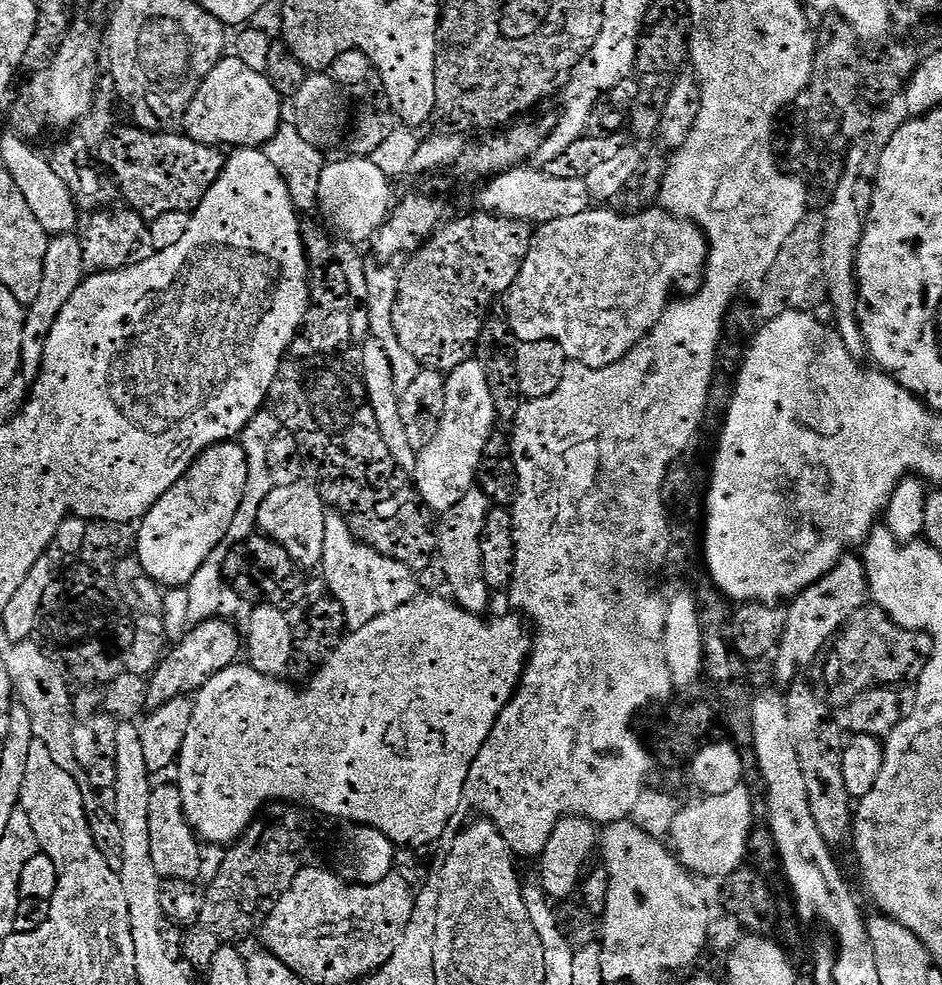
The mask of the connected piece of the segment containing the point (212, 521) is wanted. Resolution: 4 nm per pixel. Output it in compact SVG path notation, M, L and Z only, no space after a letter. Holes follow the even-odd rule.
M223 440L212 444L197 456L195 462L182 475L178 482L170 487L166 494L159 497L151 509L156 512L156 528L164 532L184 532L184 540L192 536L192 544L204 536L204 540L212 540L212 532L216 532L216 543L229 528L236 512L244 505L248 494L249 453L235 440ZM208 460L208 464L204 464Z

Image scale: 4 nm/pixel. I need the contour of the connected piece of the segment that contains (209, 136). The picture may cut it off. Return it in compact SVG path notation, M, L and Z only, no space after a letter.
M228 54L210 70L203 80L202 91L195 95L192 107L195 124L187 128L186 134L208 147L256 150L265 147L281 131L282 105L283 97L264 73L247 66L235 54Z

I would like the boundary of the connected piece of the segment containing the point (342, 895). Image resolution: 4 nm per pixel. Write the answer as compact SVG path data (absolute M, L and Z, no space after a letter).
M308 869L308 876L299 873L290 890L272 904L264 924L262 944L273 955L284 958L288 951L298 950L298 932L334 932L338 926L334 920L330 922L330 918L342 918L342 932L358 932L358 928L366 932L366 916L400 916L407 912L409 904L407 882L401 877L387 879L375 889L344 888L344 884L336 884L332 876L320 876L320 872Z

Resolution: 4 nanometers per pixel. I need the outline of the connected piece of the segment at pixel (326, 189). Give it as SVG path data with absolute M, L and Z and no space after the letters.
M347 156L348 158L338 162L329 161L320 174L320 180L317 190L317 211L319 217L326 221L331 218L333 210L338 208L346 211L346 218L350 222L355 222L349 235L356 240L374 233L377 233L384 225L391 214L392 208L396 203L396 195L392 192L392 180L382 172L380 166L374 162L371 157Z

